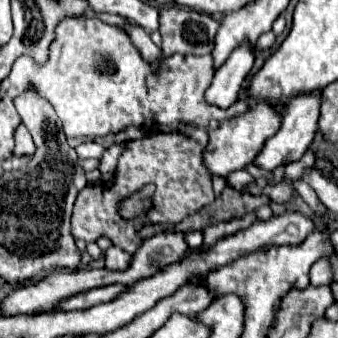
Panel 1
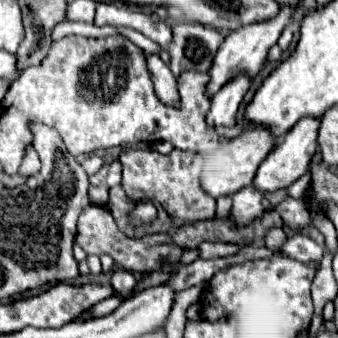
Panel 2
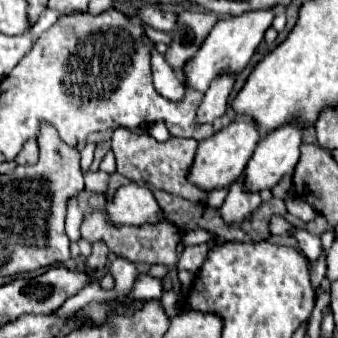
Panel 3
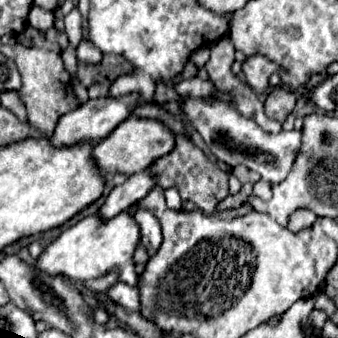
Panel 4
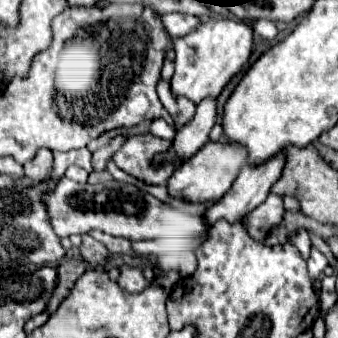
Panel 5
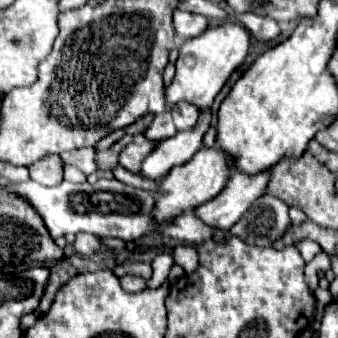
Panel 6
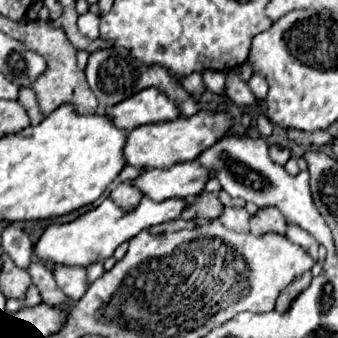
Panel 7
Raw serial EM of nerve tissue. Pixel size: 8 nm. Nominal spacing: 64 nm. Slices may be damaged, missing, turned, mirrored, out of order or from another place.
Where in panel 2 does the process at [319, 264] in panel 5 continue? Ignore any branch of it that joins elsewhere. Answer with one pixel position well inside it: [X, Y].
[303, 249]

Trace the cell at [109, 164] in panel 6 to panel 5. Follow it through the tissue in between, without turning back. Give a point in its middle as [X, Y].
[101, 157]

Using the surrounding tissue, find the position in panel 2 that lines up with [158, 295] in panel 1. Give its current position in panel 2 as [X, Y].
[162, 310]

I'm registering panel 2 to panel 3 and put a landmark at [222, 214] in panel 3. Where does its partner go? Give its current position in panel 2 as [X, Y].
[226, 230]

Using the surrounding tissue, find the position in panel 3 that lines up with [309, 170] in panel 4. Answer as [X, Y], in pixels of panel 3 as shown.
[43, 207]

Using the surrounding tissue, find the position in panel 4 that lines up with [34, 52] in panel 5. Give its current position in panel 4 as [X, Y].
[261, 317]

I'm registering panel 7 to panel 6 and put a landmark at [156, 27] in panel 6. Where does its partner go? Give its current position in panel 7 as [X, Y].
[108, 298]

